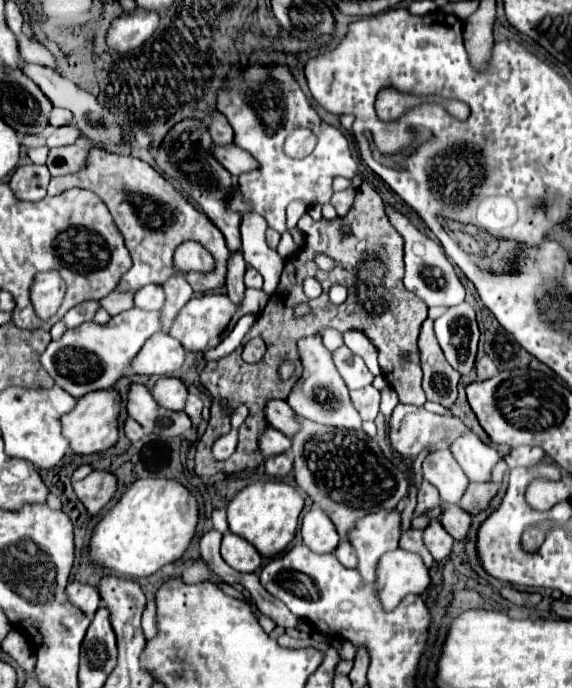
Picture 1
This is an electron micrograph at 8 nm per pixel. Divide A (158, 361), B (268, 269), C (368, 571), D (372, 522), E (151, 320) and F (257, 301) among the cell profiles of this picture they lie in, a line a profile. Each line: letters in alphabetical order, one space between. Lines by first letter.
A
B
C D
E
F

